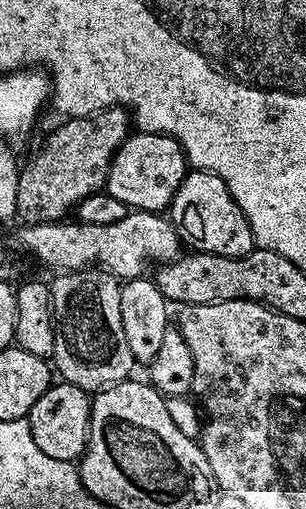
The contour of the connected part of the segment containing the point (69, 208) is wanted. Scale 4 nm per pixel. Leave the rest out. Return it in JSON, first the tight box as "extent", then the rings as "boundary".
{"extent":[16,104,130,223],"boundary":[[[119,104],[83,116],[68,116],[63,121],[45,136],[40,151],[19,171],[16,213],[25,218],[25,223],[67,219],[82,199],[101,193],[112,156],[130,133],[129,111]]]}

